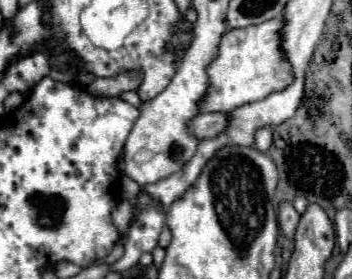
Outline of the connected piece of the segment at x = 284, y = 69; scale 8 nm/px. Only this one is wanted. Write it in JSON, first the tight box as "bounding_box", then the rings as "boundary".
{"bounding_box":[200,18,294,112],"boundary":[[[282,18],[266,20],[258,26],[234,28],[222,36],[220,52],[208,68],[210,88],[202,100],[200,112],[232,112],[240,106],[264,100],[272,92],[280,92],[294,82],[292,64],[282,52]]]}

